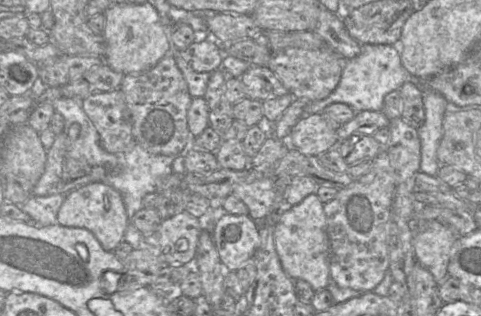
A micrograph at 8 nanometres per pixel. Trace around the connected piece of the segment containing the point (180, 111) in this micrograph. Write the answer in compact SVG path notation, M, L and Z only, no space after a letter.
M167 54L143 73L124 75L119 89L132 116L132 134L137 144L152 154L175 157L192 146L192 135L187 124L192 97L172 55Z

